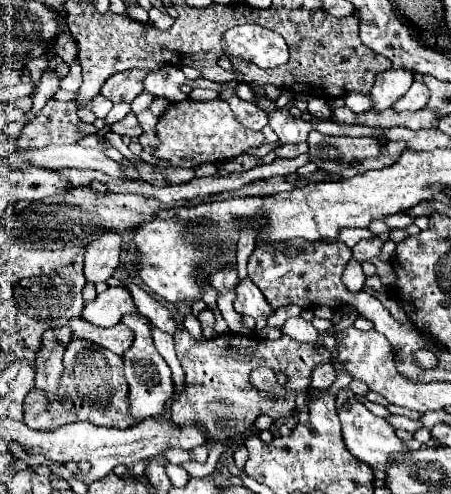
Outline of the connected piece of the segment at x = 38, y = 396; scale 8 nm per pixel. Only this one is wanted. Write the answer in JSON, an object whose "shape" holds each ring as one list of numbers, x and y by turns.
{"shape":[[73,338,69,342,69,348,65,352,65,374,61,380,61,388,57,392,57,398,53,402,47,402,47,398,39,392,39,390,31,390,29,396,23,402,23,410,25,410,25,424,29,428,37,428,37,430,53,430,57,426,63,424,73,424,79,420,87,420,95,426,111,426,111,428,129,428,133,424,137,424,129,414,127,414,127,384,125,384,125,376,123,376,123,368,121,368,121,356,105,350,105,348,97,348,97,344,89,342,89,340,77,340]]}

